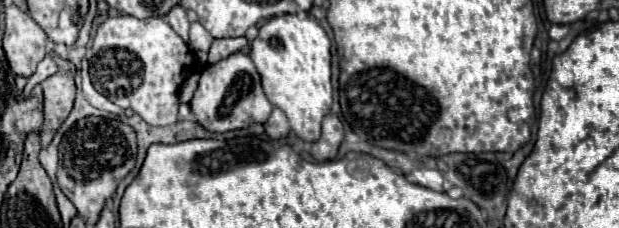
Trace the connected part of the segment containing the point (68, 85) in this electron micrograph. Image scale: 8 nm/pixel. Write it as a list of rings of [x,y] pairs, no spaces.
[[[55,73],[49,79],[45,79],[41,87],[43,87],[43,97],[45,97],[45,119],[41,125],[41,131],[43,131],[41,145],[47,147],[55,131],[61,127],[61,123],[67,119],[67,115],[73,109],[75,81],[69,73]]]

